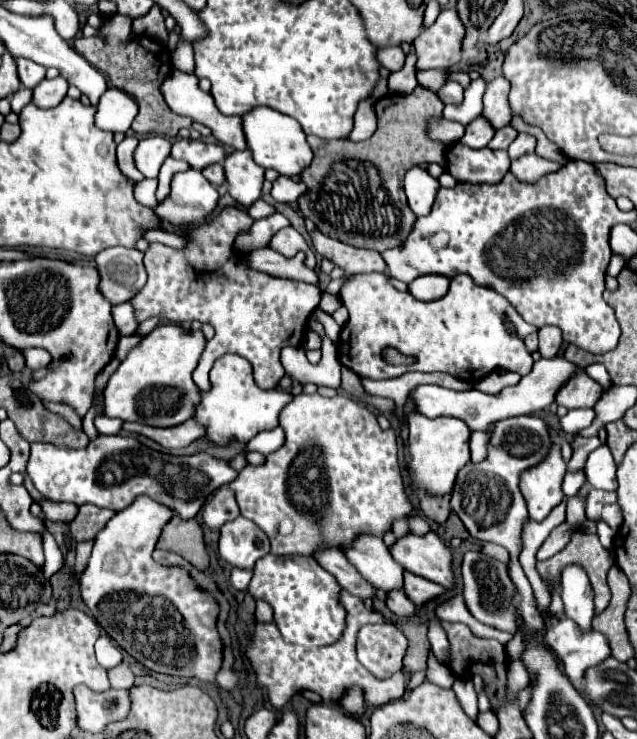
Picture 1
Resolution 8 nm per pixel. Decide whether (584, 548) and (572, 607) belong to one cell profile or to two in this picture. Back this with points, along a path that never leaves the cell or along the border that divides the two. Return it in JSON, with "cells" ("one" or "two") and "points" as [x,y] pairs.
{"cells":"two","points":[[560,591],[561,572],[571,564],[579,565],[587,573],[589,582],[593,587],[594,611],[596,612],[596,615]]}

